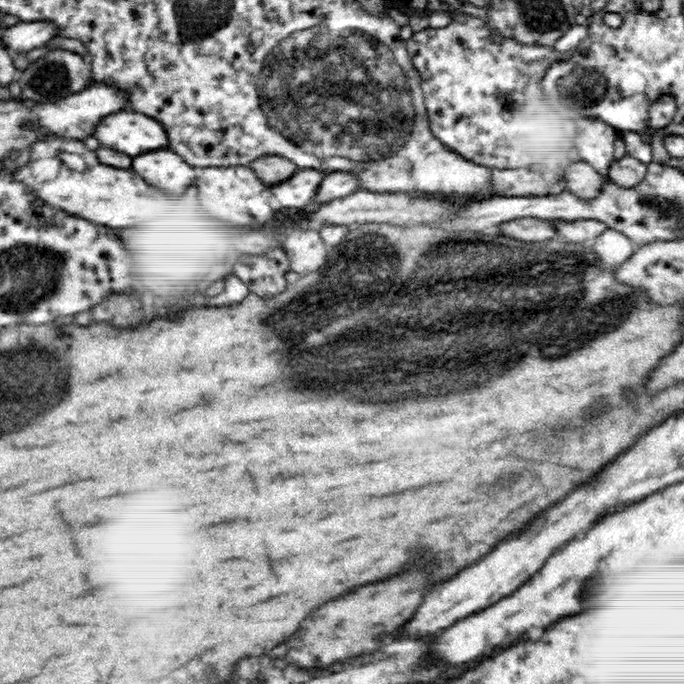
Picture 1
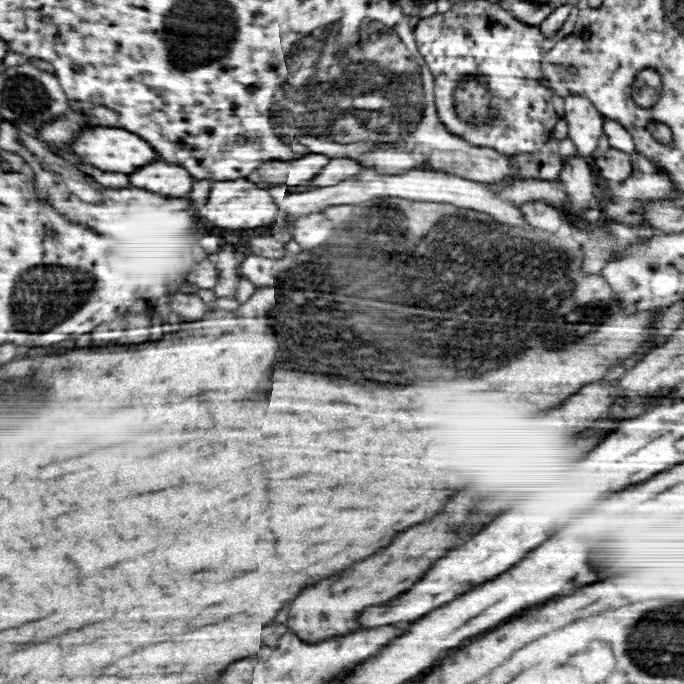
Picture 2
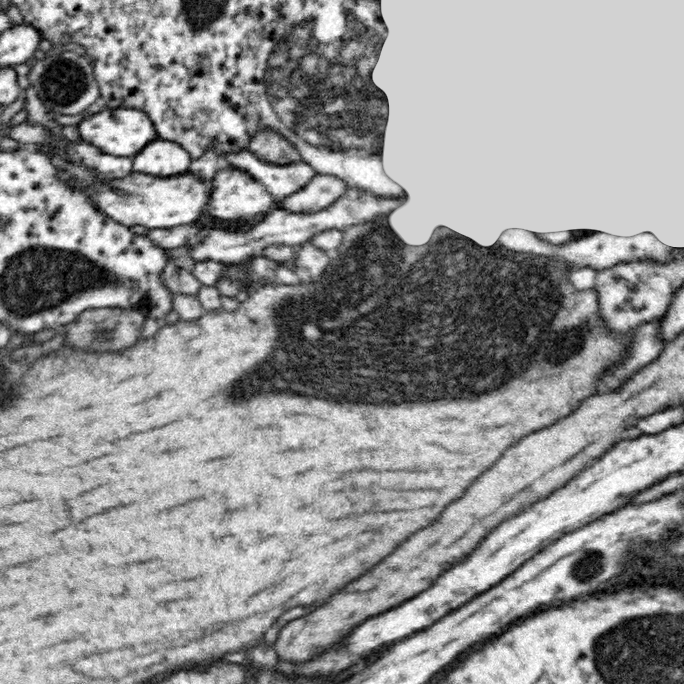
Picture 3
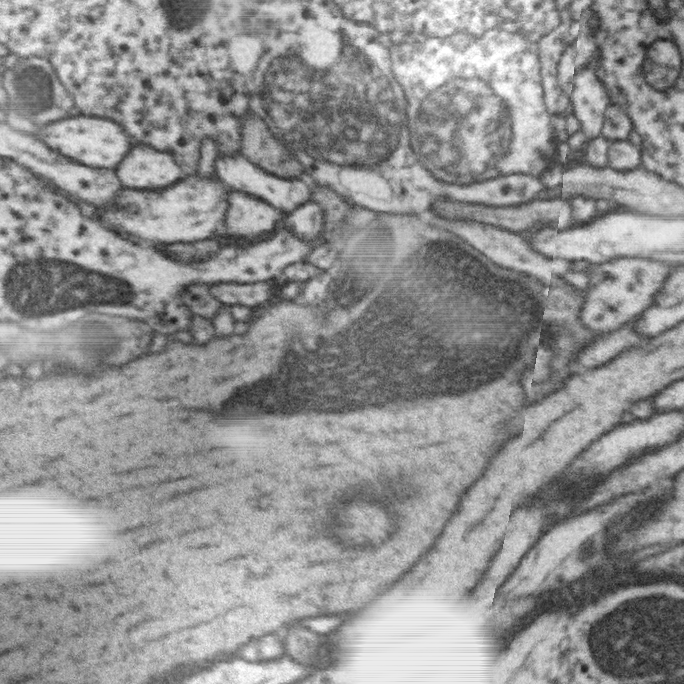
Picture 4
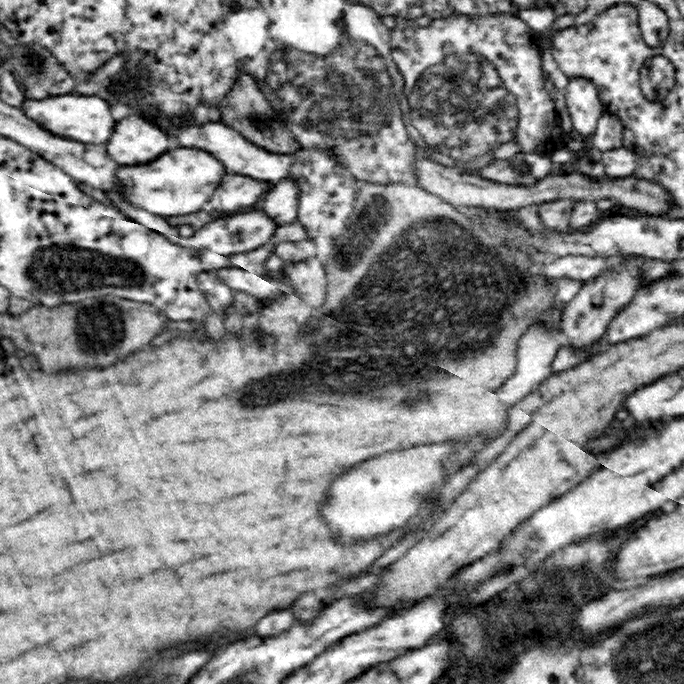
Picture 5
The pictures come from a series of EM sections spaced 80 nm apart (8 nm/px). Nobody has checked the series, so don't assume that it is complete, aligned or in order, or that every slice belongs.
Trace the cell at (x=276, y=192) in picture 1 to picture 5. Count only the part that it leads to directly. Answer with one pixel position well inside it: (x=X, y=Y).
(x=223, y=140)

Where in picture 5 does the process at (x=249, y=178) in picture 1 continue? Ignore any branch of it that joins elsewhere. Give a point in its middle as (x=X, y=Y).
(x=240, y=191)

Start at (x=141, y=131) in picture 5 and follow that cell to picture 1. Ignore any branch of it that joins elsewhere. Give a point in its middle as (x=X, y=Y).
(x=165, y=168)

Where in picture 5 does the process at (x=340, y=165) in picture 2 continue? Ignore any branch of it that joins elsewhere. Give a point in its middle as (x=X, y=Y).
(x=281, y=205)

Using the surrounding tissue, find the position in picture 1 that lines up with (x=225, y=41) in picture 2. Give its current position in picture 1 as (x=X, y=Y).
(x=220, y=9)

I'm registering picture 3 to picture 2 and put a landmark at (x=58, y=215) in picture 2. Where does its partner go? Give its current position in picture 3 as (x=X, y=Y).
(x=57, y=200)

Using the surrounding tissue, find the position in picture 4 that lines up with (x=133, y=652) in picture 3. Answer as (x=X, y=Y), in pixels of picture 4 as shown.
(x=143, y=667)

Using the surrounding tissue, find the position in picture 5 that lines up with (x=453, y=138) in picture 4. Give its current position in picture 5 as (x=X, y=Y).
(x=454, y=118)

